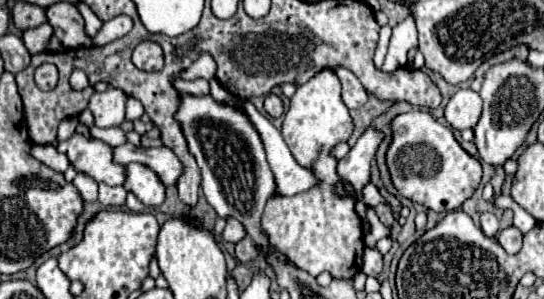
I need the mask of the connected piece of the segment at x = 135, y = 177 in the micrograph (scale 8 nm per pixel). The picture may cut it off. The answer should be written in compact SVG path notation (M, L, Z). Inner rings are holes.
M129 164L129 180L125 180L125 188L131 190L145 206L161 206L165 202L165 184L159 176L143 166L143 164Z

